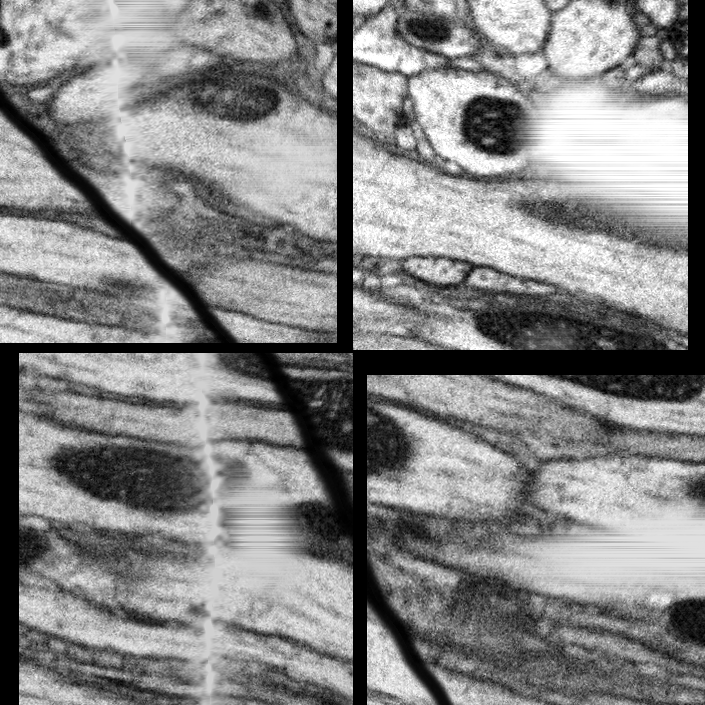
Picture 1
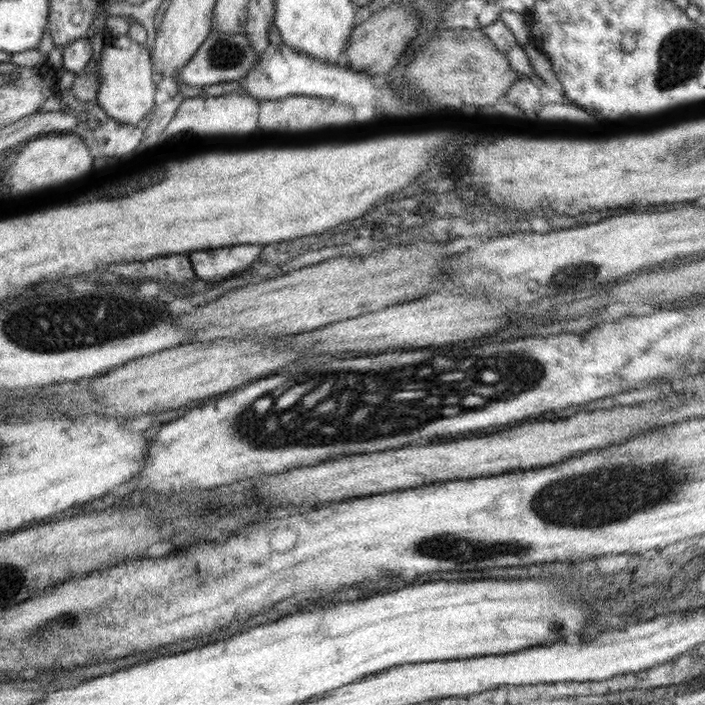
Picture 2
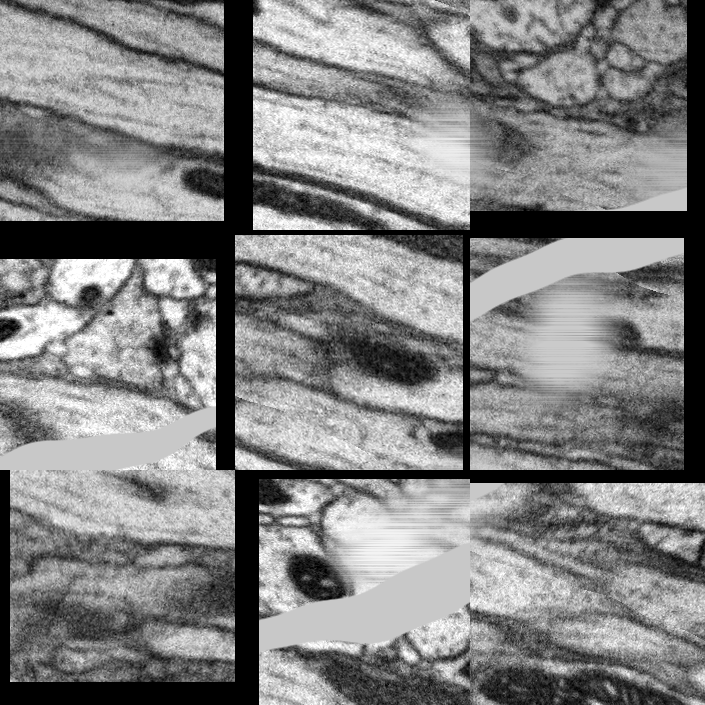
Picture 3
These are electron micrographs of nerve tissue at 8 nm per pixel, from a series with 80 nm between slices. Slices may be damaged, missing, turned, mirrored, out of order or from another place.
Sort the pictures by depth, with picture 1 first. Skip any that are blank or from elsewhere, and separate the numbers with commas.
1, 2, 3

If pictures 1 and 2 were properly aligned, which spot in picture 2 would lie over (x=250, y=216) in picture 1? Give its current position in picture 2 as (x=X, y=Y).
(x=430, y=183)

